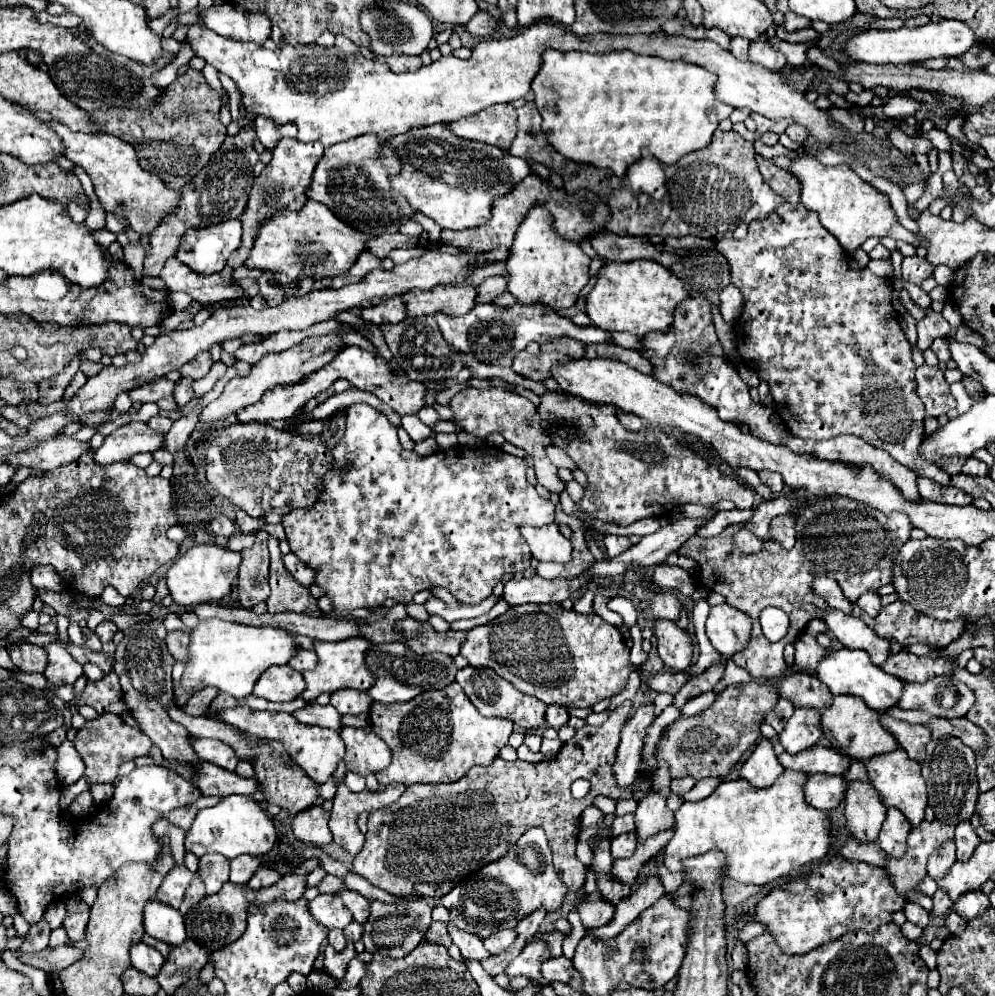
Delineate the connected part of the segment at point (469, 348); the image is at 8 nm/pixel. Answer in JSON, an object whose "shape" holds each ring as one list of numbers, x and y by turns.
{"shape":[[475,304,471,312,465,316,445,316,435,314,435,320,445,336,445,340,455,346,457,350,471,354,475,360,483,364,495,364,495,366,511,366,517,352,525,350,529,342,551,342,553,338,575,338,583,344,601,344,601,342,613,342,611,334,597,328,597,326,577,326,569,318,559,316,557,312,545,314,541,306,523,306,515,304,509,308,497,306,497,304]]}

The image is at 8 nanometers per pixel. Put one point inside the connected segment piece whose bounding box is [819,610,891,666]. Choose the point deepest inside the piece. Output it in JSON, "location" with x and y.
{"location":[852,632]}

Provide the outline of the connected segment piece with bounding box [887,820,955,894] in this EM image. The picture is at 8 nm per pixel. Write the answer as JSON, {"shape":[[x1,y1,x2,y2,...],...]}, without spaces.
{"shape":[[933,820,933,822,921,822,917,828,909,832,907,838,907,852,903,858,895,860,889,858,887,872,891,876,891,882,899,894,905,894,911,888,917,888,923,876,927,874,927,858,929,854,939,848,943,842,953,840,955,826]]}

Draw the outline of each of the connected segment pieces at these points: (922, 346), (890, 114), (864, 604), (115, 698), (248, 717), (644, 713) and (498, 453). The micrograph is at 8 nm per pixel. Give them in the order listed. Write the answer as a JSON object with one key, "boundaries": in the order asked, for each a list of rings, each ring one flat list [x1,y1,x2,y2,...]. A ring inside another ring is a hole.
{"boundaries":[[[929,312,923,320,917,322,917,332,919,332,919,340,917,340,917,348,923,352,931,346,931,342,939,336,947,336,949,332,949,322,937,314,937,312]],[[895,94,889,100,885,100,885,104,883,104,885,116,887,118,895,118,895,120,901,120,901,118,907,118,907,116,915,116,919,108,921,108,921,102,917,102,911,96,903,96,903,94]],[[865,592,861,594,861,598,855,602,863,612,867,612,869,616,877,616,881,612,881,602,879,602,879,594,877,592]],[[109,672,105,674,103,680,97,680,97,682,89,680,85,692,81,694,81,698,75,698,75,702,95,708,97,714,111,712,111,714,121,716,129,712,127,704,121,702,121,698,123,698,123,690,119,686,119,678,115,672]],[[237,706,237,708,221,710,219,718,223,722,251,734,251,736,267,738,267,740,279,740,285,746,287,754,295,760,295,764,301,766,303,770,307,770,307,776,311,780,315,780,317,784,323,784,331,778,339,760,343,760,343,754,345,754,345,744,343,744,339,732,329,730,329,728,301,724,287,712,267,712,267,710,259,712,259,710,251,710,247,706]],[[643,704,635,710,635,716,627,720,625,728,621,730,621,742,617,748,617,760,613,764,613,778,617,786,625,788,631,786,639,772,641,748,643,748,643,734,645,728,655,720,653,704]],[[353,404,347,408,347,430,343,440,337,444,337,448,333,450,335,456,335,468,327,474,325,480,325,490,319,496,319,500,307,508,307,510,291,510,289,514,285,514,283,518,283,526,287,532,287,542,291,546,291,552,301,558,305,564,317,568,317,582,321,588,327,590,327,596,333,600,335,610,331,612,337,618,345,618,347,614,351,614,353,610,358,608,375,609,375,606,383,604,387,598,393,598,399,604,409,604,413,600,413,596,421,590,429,590,435,586,443,586,447,588,453,598,461,604,479,604,481,600,485,600,497,582,501,582,501,578,505,574,515,574,515,572,525,572,531,564,531,552,527,542,521,538,519,528,525,524,551,524,555,522,555,506,547,500,543,500,537,490,525,480,525,460,505,454,499,448,491,448,491,446,455,446,449,450,437,450,429,456,419,456,417,452,407,452,401,448,399,440,397,440,397,428,387,420,385,414,377,412,375,408,367,406,367,404],[351,462,353,468,343,476,343,464]]]}

